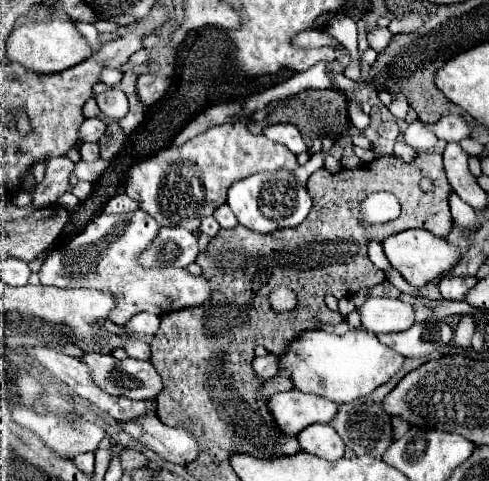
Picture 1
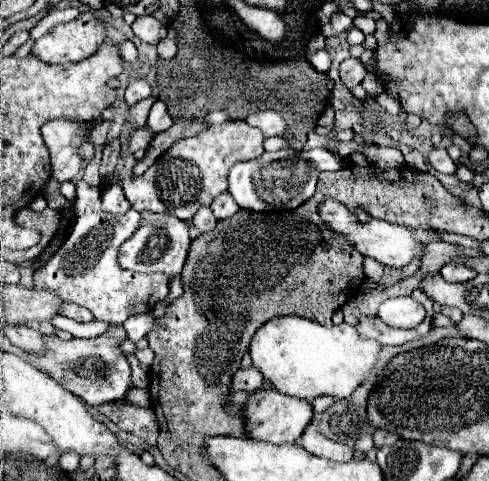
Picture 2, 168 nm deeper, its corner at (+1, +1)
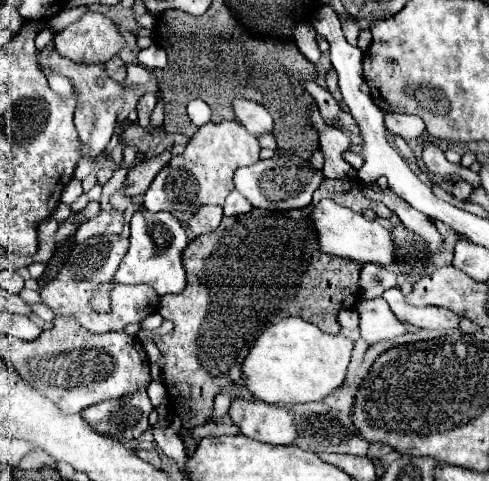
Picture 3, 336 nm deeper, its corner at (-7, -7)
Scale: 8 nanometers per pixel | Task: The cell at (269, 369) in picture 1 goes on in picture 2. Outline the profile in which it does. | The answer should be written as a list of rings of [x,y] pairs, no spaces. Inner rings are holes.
[[[248,366],[248,368],[242,368],[236,372],[236,376],[232,378],[232,390],[238,392],[238,390],[246,390],[246,392],[254,392],[260,388],[260,384],[264,382],[264,376],[260,374],[258,368],[254,366]]]

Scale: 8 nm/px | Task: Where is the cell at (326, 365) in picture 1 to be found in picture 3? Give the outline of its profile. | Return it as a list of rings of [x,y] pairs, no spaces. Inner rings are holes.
[[[282,318],[268,326],[250,348],[242,364],[242,378],[248,392],[268,404],[318,402],[344,382],[352,356],[352,340],[342,334],[326,334],[302,318]]]

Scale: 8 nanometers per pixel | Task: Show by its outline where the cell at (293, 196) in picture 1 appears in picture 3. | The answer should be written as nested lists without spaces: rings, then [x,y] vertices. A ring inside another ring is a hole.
[[[274,156],[270,160],[258,160],[252,166],[238,168],[234,172],[236,190],[244,194],[252,206],[264,210],[306,208],[312,202],[312,194],[322,180],[324,180],[322,172],[310,168],[310,164],[300,156]]]

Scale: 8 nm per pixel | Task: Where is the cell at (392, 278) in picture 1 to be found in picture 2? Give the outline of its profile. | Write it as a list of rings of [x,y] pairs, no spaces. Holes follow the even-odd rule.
[[[366,258],[366,260],[364,260],[364,274],[366,274],[366,278],[368,278],[368,280],[378,282],[378,280],[380,280],[380,276],[384,274],[384,266],[380,266],[380,264],[378,264],[378,262],[374,262],[372,258]]]

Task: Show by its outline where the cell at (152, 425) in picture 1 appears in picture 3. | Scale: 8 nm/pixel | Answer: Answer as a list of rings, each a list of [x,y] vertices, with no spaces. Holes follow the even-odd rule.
[[[136,392],[132,396],[126,396],[122,400],[108,400],[102,404],[94,404],[88,406],[80,412],[80,416],[92,424],[92,428],[96,428],[96,432],[104,434],[104,436],[112,436],[114,440],[130,440],[130,438],[138,438],[150,424],[148,424],[148,414],[154,410],[154,406],[150,404],[150,398],[146,392]]]

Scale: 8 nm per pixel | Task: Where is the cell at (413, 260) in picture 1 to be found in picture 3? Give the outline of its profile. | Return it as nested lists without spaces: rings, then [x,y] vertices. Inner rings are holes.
[[[326,198],[320,200],[314,210],[312,210],[312,222],[318,234],[318,244],[320,250],[324,254],[332,254],[332,256],[340,256],[346,260],[354,260],[354,262],[372,262],[372,264],[380,264],[380,266],[388,266],[394,262],[394,242],[392,242],[392,234],[378,224],[376,220],[366,220],[362,214],[352,212],[350,208],[344,208],[340,204],[336,204],[334,200]]]

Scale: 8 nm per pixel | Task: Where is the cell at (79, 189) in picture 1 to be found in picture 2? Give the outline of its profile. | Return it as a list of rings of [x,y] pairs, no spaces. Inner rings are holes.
[[[84,180],[76,184],[76,194],[76,224],[58,252],[42,268],[36,270],[34,286],[38,290],[50,288],[66,302],[88,308],[96,320],[104,320],[110,324],[122,324],[132,314],[150,312],[158,302],[168,298],[168,276],[164,276],[162,272],[138,274],[124,270],[118,264],[120,246],[136,232],[136,228],[140,228],[142,216],[136,210],[128,210],[120,216],[108,216],[108,212],[104,212],[100,206],[100,190],[86,184]]]

